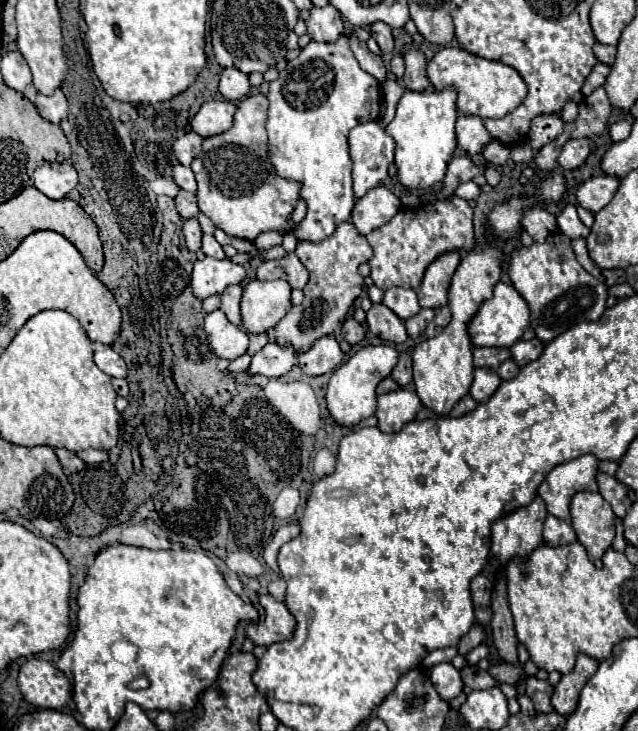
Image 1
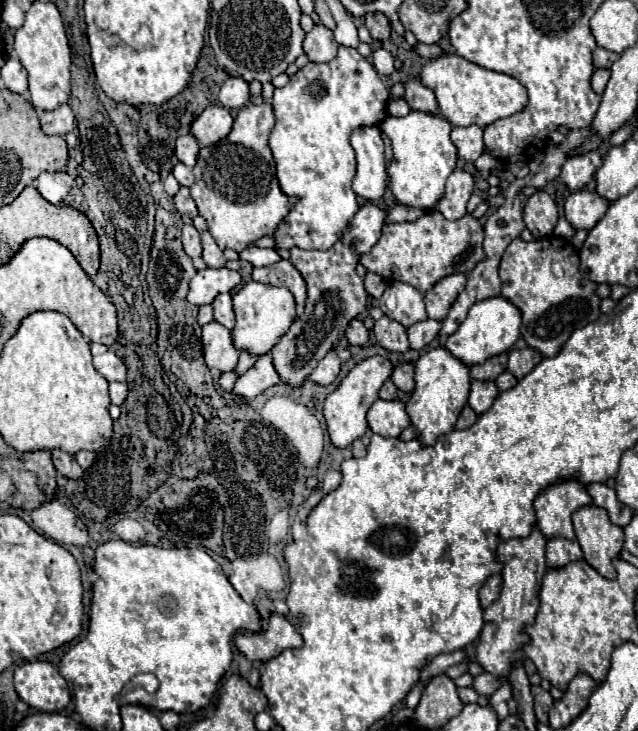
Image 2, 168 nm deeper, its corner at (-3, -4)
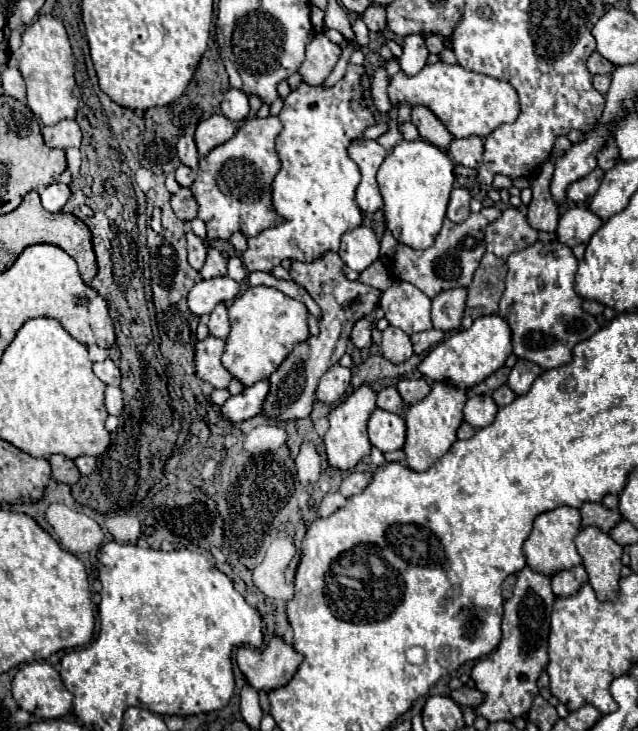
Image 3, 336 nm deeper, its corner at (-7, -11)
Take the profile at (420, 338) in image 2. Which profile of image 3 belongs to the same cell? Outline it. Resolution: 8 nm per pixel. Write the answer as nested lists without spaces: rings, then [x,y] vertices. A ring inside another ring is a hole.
[[[430,329],[430,331],[422,331],[422,333],[414,333],[410,339],[414,345],[414,353],[420,355],[420,353],[432,349],[434,345],[438,345],[444,339],[444,333],[438,329]]]

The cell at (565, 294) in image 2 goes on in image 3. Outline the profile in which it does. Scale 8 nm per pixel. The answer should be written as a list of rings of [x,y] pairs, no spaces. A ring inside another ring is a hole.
[[[536,241],[534,245],[526,247],[524,251],[512,253],[508,259],[508,275],[506,275],[506,291],[500,299],[500,311],[504,319],[508,319],[512,329],[512,345],[514,353],[520,359],[530,359],[542,369],[554,369],[568,365],[572,361],[572,347],[588,337],[592,337],[598,331],[598,323],[594,315],[586,313],[582,309],[582,297],[576,293],[574,287],[574,275],[578,269],[578,259],[574,257],[570,247],[564,247],[560,241]]]

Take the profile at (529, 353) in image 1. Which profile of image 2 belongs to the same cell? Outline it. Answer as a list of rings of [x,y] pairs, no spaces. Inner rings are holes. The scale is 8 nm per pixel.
[[[522,348],[522,350],[512,350],[510,352],[510,360],[508,360],[508,372],[512,372],[518,380],[524,378],[538,362],[542,360],[542,356],[532,350],[532,348]]]

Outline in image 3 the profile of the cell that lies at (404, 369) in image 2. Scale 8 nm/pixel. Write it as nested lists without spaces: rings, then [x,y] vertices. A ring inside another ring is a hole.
[[[420,377],[420,379],[400,379],[398,381],[398,385],[396,385],[396,389],[398,389],[398,393],[400,393],[400,397],[408,403],[408,405],[412,405],[412,403],[416,403],[416,401],[420,401],[420,399],[424,399],[426,395],[428,395],[428,391],[430,391],[430,385]]]

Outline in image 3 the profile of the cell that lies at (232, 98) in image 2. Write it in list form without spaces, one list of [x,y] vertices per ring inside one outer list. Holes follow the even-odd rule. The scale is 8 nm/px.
[[[230,89],[226,95],[224,95],[224,101],[222,101],[222,113],[232,119],[232,121],[242,121],[246,119],[248,111],[250,111],[250,105],[248,105],[248,95],[240,89]]]

